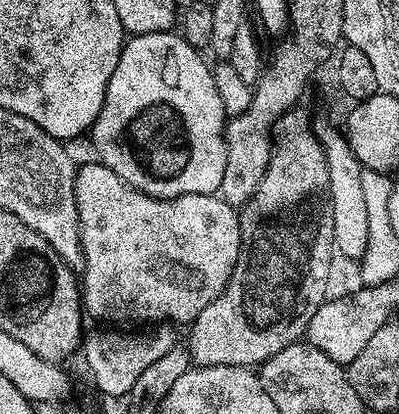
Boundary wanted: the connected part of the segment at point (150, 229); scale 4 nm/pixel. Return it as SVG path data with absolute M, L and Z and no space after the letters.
M98 161L87 163L75 173L75 196L77 197L77 213L81 229L81 245L83 246L83 265L81 268L81 298L88 316L104 319L107 325L158 325L164 321L176 325L190 324L199 316L201 309L209 305L225 289L229 277L233 273L235 263L239 259L239 211L214 195L182 195L172 199L155 199L129 185L113 169L109 169Z

